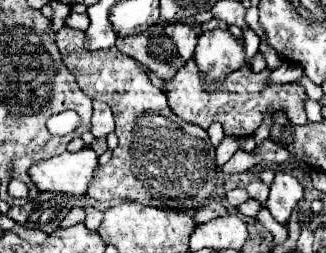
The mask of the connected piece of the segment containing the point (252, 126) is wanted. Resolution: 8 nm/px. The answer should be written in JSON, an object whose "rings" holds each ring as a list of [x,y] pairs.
{"rings":[[[191,60],[189,64],[185,64],[185,68],[181,68],[175,74],[175,80],[165,82],[165,92],[169,96],[169,108],[179,118],[197,124],[201,128],[209,128],[213,120],[219,120],[223,124],[225,134],[233,136],[251,136],[259,128],[267,108],[271,112],[283,108],[293,124],[305,124],[305,108],[303,108],[305,90],[295,82],[277,86],[277,84],[265,84],[265,80],[267,80],[267,68],[259,74],[251,72],[251,68],[243,68],[233,72],[229,78],[221,80],[221,88],[213,88],[213,92],[209,92],[209,88],[201,88],[197,66]]]}

